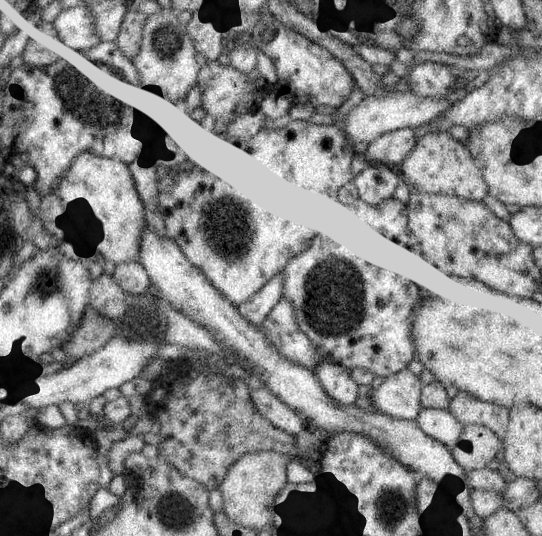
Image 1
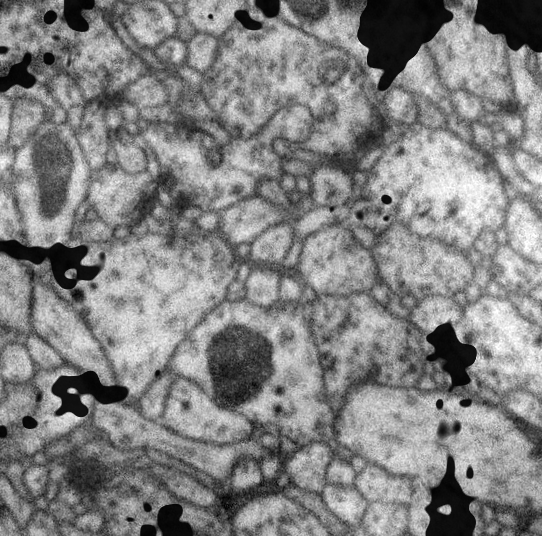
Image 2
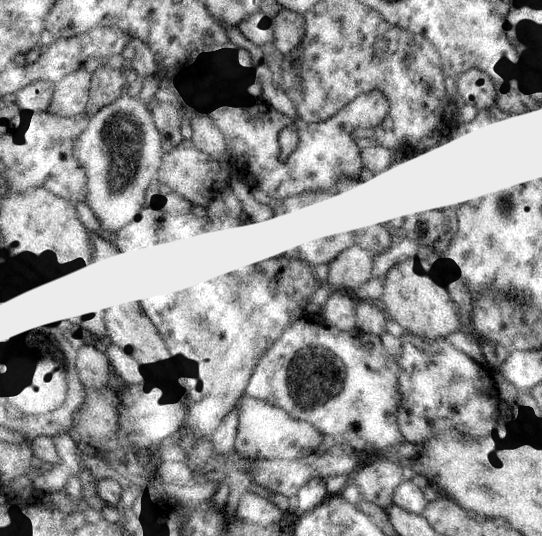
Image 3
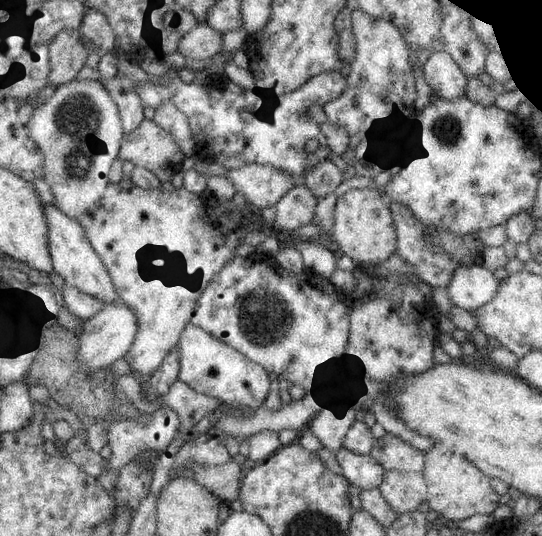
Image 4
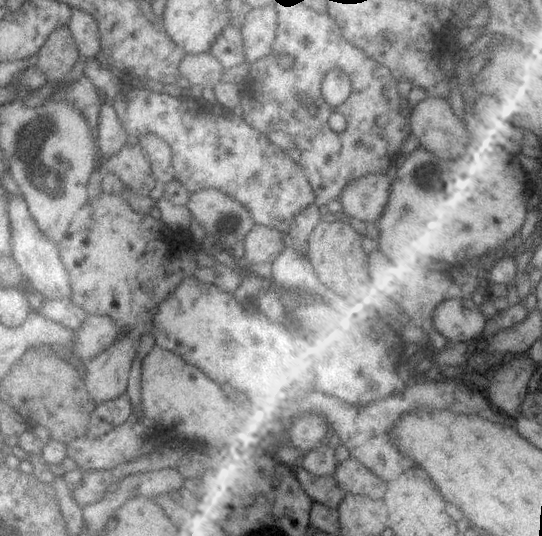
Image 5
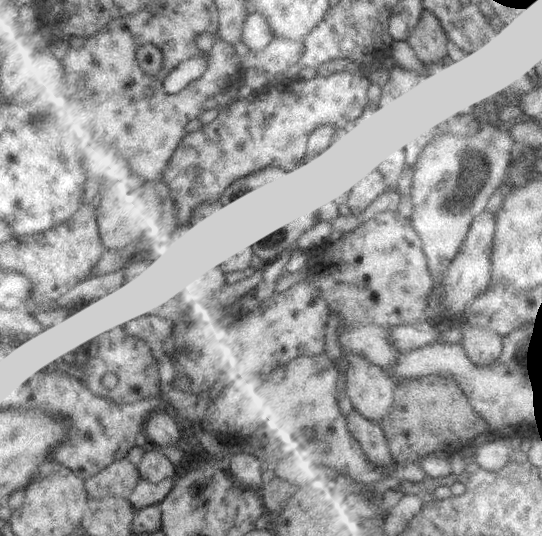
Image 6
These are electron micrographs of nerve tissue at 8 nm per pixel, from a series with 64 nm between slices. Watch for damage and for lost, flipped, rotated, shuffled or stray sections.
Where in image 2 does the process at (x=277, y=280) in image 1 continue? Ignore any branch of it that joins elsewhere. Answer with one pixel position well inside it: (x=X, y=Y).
(x=151, y=404)

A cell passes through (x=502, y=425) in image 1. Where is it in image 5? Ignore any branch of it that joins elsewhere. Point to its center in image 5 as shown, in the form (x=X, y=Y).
(x=354, y=480)

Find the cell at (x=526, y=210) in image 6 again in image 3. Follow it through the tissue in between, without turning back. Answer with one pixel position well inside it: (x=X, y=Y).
(x=37, y=227)

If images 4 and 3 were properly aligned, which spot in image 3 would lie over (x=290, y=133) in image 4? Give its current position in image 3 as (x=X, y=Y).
(x=327, y=160)

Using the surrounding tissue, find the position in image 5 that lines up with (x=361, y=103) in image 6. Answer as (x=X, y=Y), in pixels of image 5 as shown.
(x=119, y=116)

